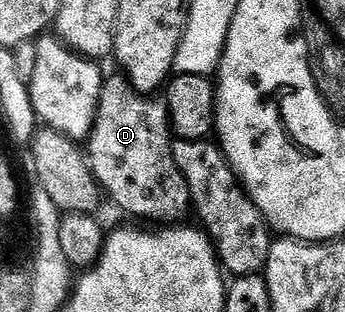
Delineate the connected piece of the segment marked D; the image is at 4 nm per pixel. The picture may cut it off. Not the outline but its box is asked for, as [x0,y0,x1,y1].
[85,75,193,222]

